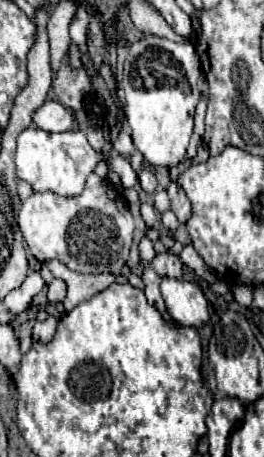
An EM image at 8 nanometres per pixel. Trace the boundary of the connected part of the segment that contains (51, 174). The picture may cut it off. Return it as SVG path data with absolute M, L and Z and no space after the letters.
M78 111L80 131L76 133L46 133L38 127L28 127L18 135L16 149L16 177L30 183L34 191L52 191L62 197L76 197L82 193L86 177L102 161L102 153L96 151L86 139L86 115Z

